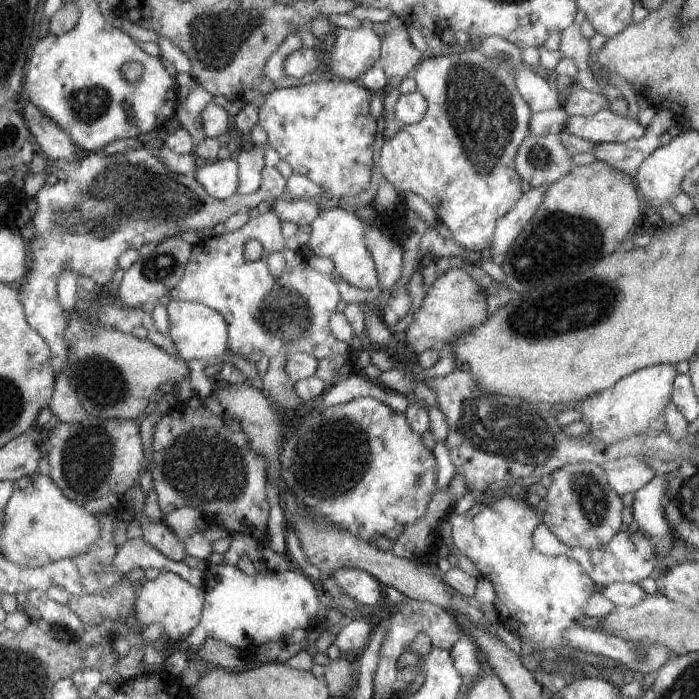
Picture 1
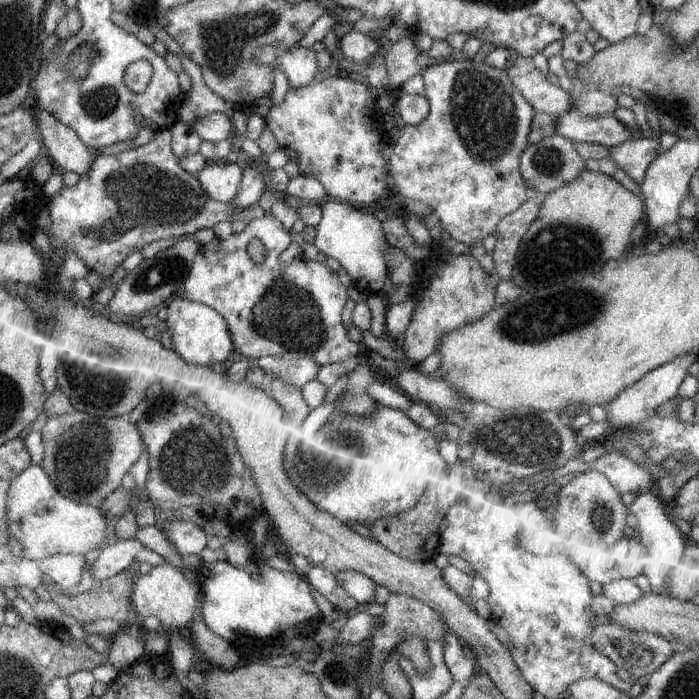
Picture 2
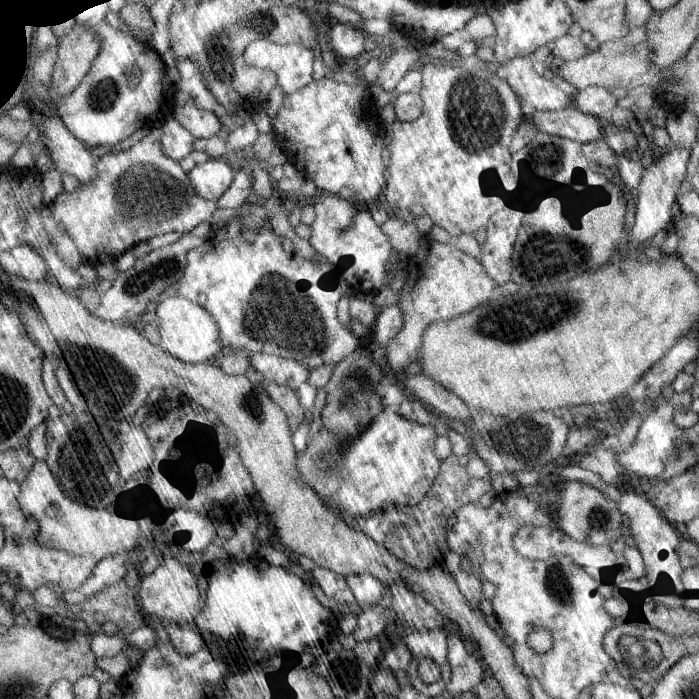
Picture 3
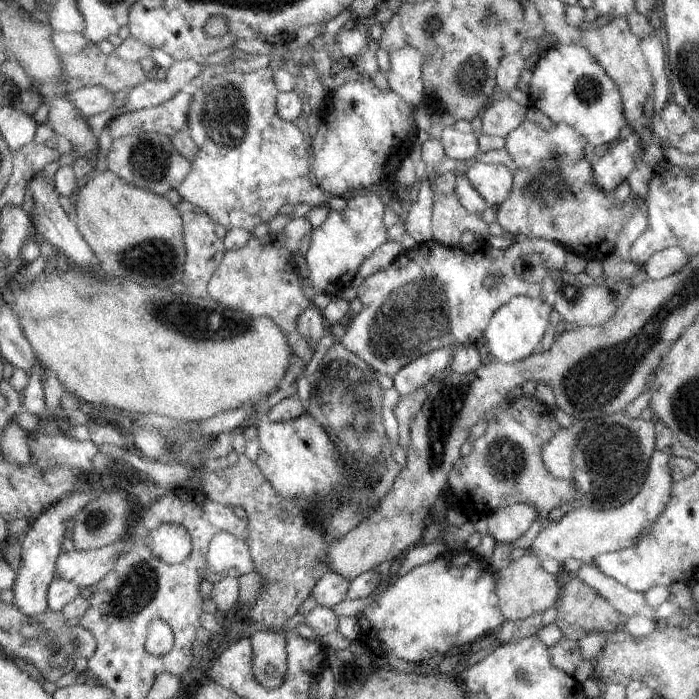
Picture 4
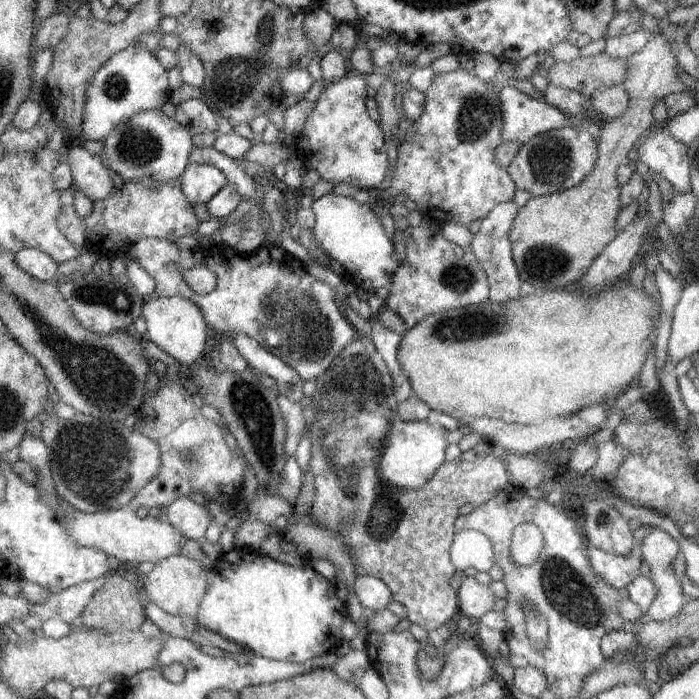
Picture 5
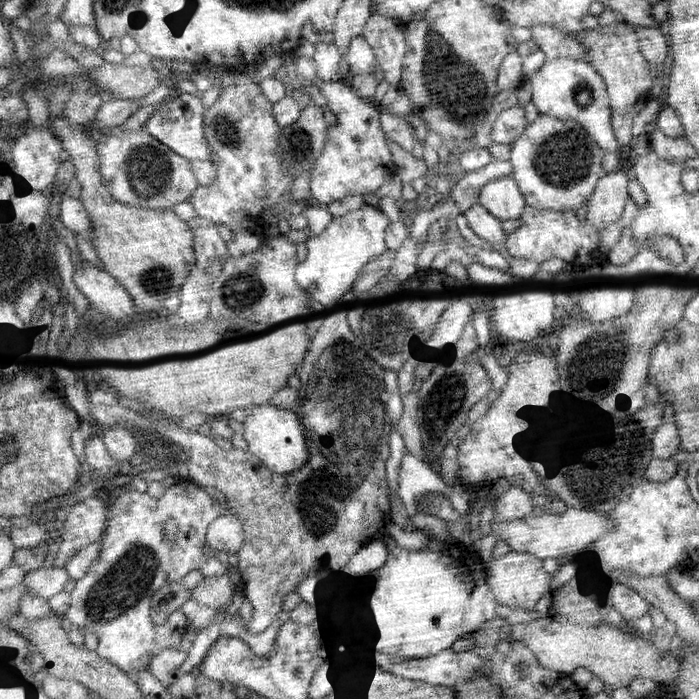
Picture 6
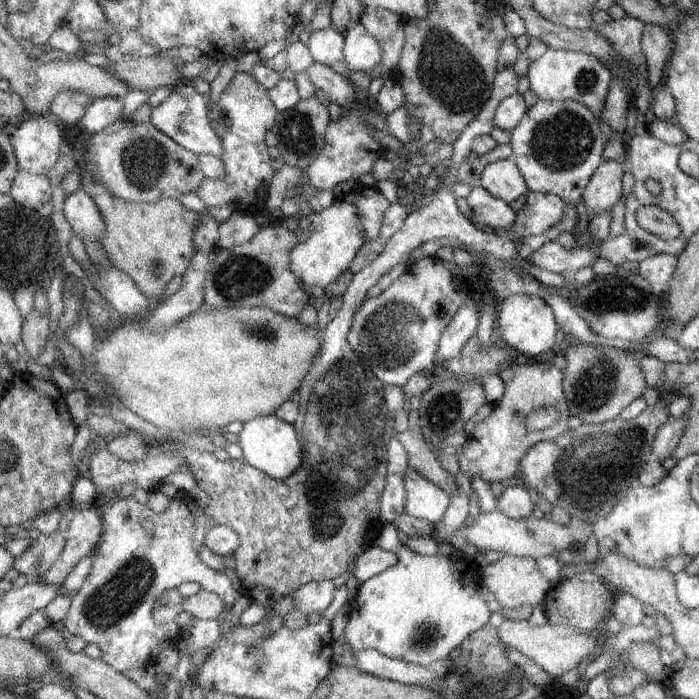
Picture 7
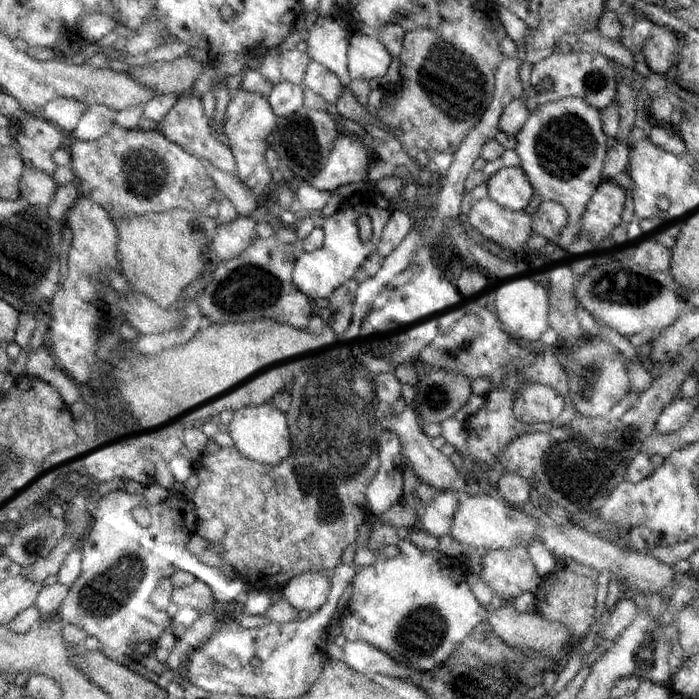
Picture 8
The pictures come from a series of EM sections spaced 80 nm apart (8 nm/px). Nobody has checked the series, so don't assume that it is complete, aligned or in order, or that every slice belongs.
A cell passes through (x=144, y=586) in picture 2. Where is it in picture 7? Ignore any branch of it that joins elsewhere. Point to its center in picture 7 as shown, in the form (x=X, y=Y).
(x=514, y=581)

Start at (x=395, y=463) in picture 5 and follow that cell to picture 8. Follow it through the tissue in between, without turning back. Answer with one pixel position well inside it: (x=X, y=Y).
(x=263, y=433)

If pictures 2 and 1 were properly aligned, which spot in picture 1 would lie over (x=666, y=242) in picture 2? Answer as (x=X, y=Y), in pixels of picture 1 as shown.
(x=660, y=240)

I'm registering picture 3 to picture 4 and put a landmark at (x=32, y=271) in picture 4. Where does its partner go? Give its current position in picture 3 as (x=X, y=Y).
(x=666, y=271)

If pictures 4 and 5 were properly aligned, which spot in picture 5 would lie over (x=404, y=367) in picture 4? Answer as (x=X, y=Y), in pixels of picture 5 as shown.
(x=294, y=367)

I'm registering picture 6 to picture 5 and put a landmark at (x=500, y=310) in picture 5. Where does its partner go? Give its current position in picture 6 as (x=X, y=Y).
(x=200, y=324)

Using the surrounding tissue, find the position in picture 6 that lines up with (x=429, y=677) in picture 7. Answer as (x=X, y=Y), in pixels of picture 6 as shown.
(x=429, y=674)

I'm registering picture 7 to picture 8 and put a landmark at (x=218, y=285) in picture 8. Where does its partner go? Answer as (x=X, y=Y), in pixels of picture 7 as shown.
(x=213, y=275)

